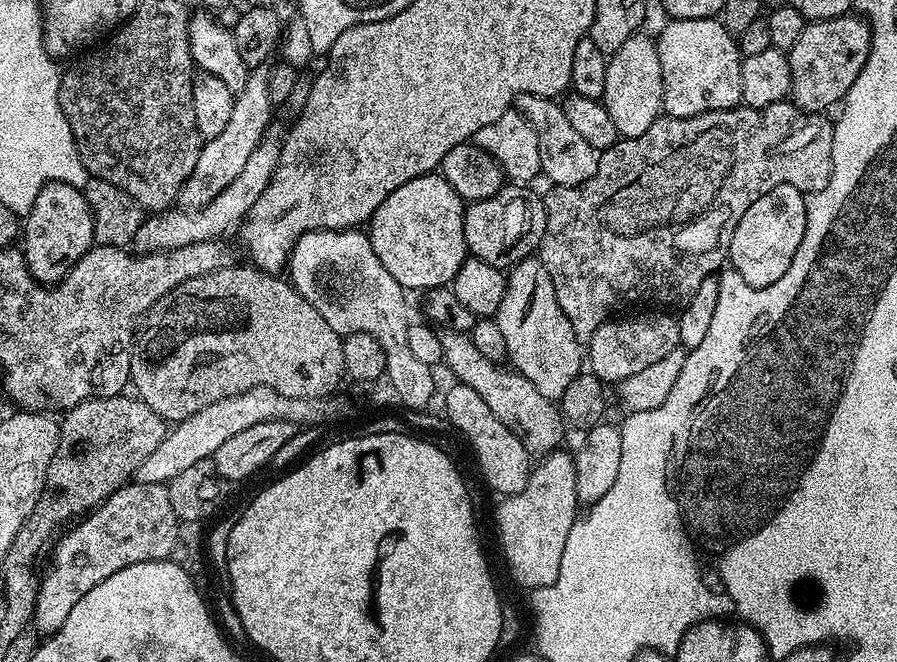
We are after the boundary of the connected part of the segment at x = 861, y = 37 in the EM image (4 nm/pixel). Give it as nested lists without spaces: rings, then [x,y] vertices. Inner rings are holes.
[[[845,14],[842,16],[835,16],[829,20],[813,20],[811,22],[805,23],[804,29],[802,30],[801,36],[798,38],[796,45],[790,49],[786,55],[788,61],[790,62],[790,86],[792,91],[790,93],[791,103],[795,104],[797,108],[801,108],[803,112],[809,114],[824,114],[829,110],[827,108],[835,109],[837,105],[843,101],[845,94],[850,90],[850,86],[854,86],[854,80],[858,78],[858,74],[862,74],[862,66],[866,66],[866,58],[872,52],[872,30],[868,26],[868,21],[861,18],[856,14]]]

